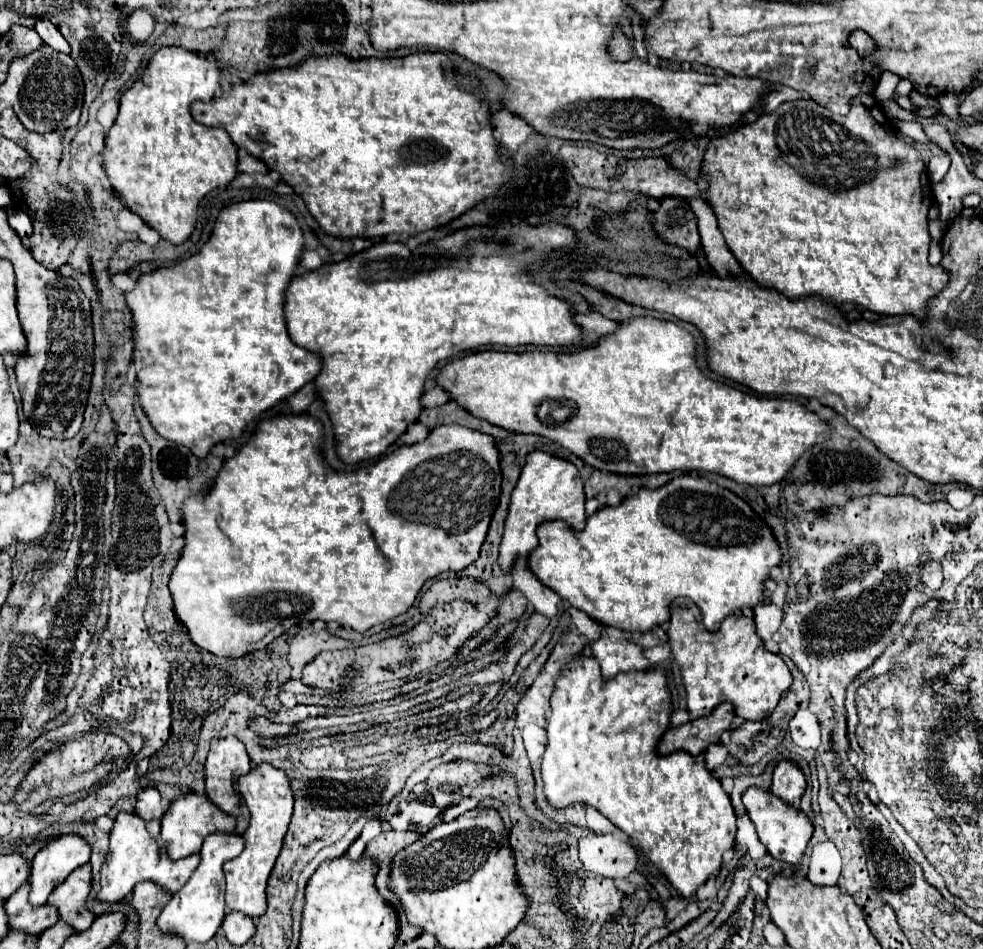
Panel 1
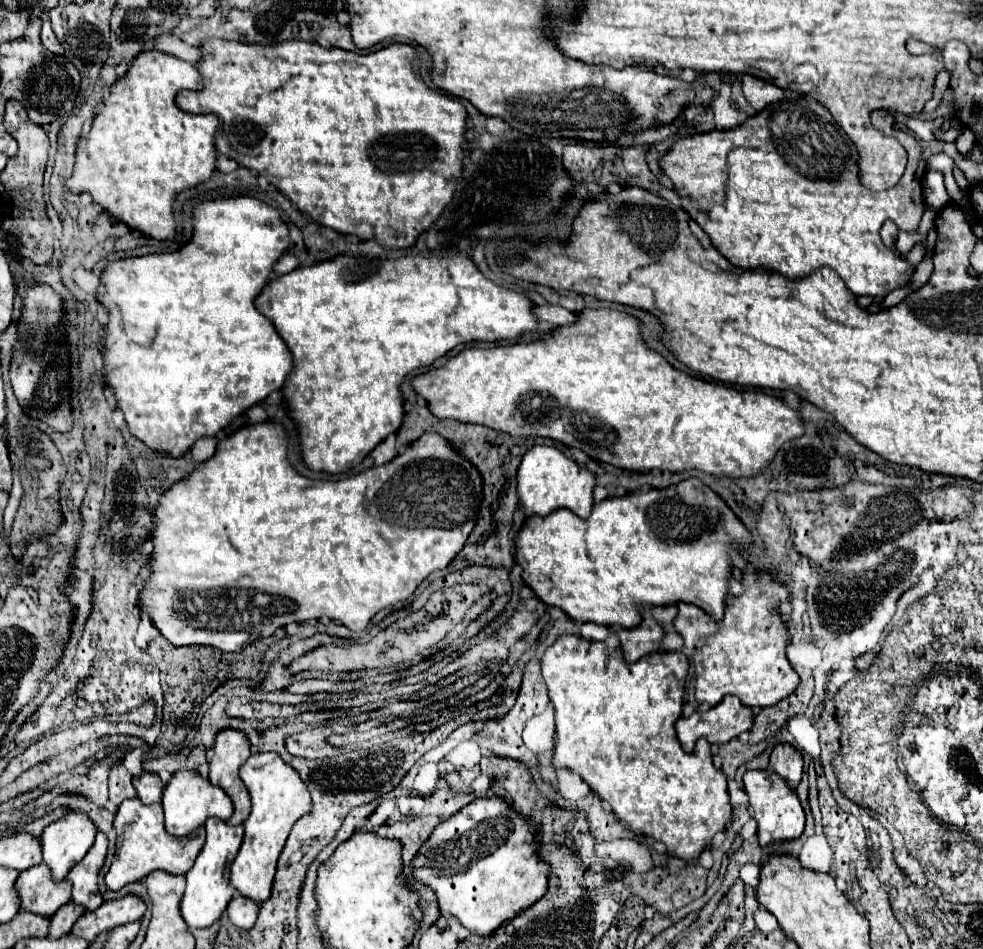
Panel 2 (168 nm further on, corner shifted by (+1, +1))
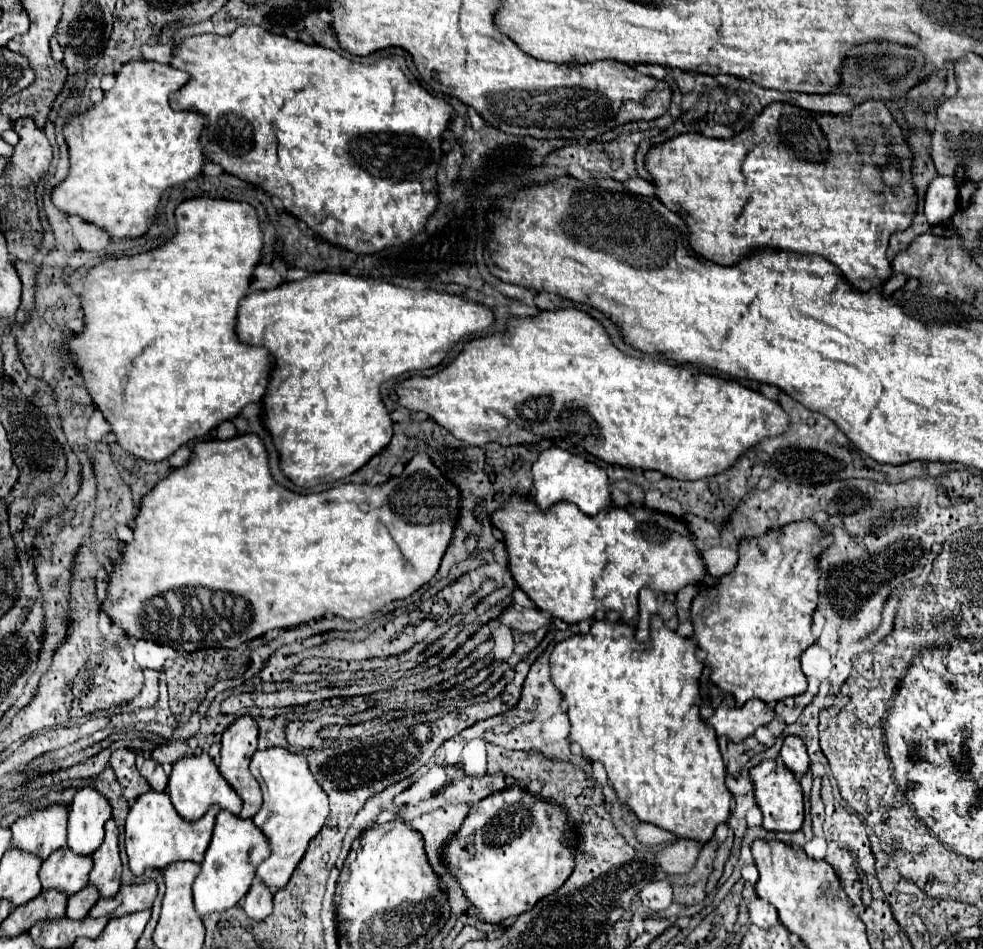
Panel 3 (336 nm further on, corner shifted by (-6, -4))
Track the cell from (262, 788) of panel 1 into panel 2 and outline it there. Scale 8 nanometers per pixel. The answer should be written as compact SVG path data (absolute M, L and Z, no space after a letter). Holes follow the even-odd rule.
M255 753L251 755L241 771L239 771L241 781L245 783L249 795L251 795L251 815L245 819L245 837L243 845L231 865L231 887L241 895L257 905L265 903L269 893L271 893L271 883L275 875L275 865L277 857L287 841L287 835L293 827L293 823L311 811L311 797L297 775L297 771L283 763L283 759L277 753Z

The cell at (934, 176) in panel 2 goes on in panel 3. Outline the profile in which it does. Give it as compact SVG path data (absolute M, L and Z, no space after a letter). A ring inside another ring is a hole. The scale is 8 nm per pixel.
M936 176L926 192L926 218L932 226L952 218L958 210L958 186L950 176Z

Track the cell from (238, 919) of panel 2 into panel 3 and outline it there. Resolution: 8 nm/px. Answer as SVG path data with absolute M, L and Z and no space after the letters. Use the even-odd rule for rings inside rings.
M254 882L240 904L250 918L264 920L272 912L272 892L262 882Z

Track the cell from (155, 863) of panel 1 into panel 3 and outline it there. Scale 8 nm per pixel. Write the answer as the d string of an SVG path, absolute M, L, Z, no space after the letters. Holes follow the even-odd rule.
M150 790L142 794L130 808L130 814L126 818L126 852L130 860L130 870L134 874L142 874L146 868L164 870L168 864L178 860L192 860L200 864L210 844L214 818L218 812L218 806L210 806L210 810L202 818L198 818L198 822L186 822L178 818L178 812L174 810L166 792Z

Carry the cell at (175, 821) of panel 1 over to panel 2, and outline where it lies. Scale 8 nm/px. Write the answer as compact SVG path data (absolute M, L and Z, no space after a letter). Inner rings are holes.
M179 771L165 785L163 811L165 811L165 829L167 829L167 833L173 835L173 837L187 837L187 833L193 833L195 829L203 827L209 817L221 817L223 821L227 821L233 815L233 803L231 803L231 799L227 797L227 793L223 789L211 785L199 773Z

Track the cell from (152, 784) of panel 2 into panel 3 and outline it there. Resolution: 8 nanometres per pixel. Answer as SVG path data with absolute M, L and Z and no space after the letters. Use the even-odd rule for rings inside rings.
M138 754L136 764L138 764L140 774L150 782L152 790L158 790L158 792L166 790L168 776L166 776L166 772L164 772L164 768L162 768L160 762L156 762L156 760L152 760L152 758L146 758L144 754Z

